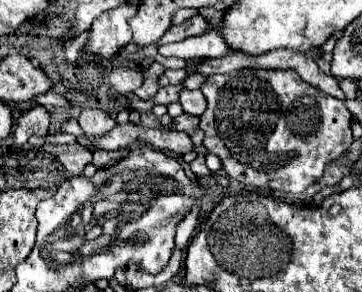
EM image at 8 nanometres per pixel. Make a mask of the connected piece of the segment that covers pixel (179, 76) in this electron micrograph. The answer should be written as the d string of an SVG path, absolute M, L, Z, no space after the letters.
M167 69L160 77L159 77L159 86L165 87L168 85L176 85L180 84L185 78L188 76L188 72L186 69Z

